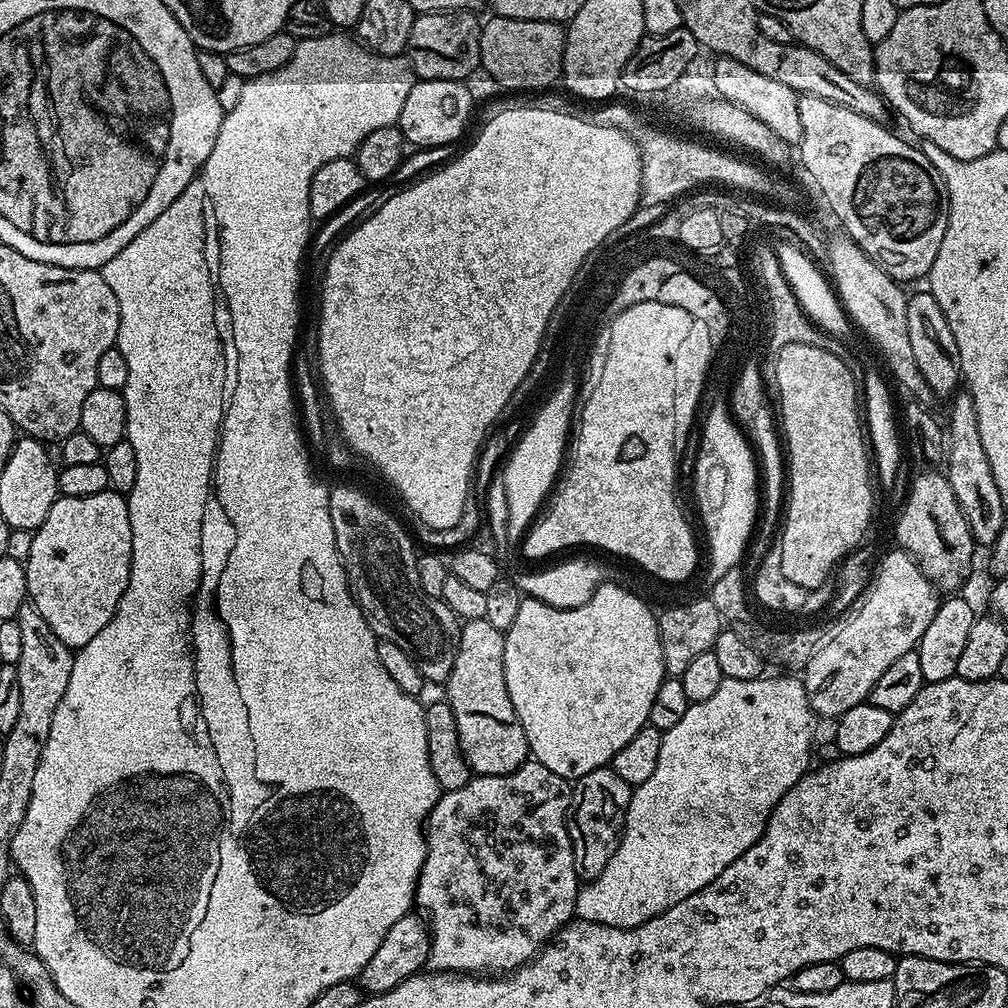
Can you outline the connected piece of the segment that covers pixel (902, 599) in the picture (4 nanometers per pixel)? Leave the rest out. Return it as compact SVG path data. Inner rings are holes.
M895 551L886 553L880 565L878 560L866 595L847 617L849 620L839 625L840 636L835 633L832 644L820 655L811 657L802 670L804 689L817 717L839 718L846 710L865 703L871 697L874 682L882 678L890 662L913 651L922 634L926 634L930 618L934 618L937 589L924 577L909 553Z

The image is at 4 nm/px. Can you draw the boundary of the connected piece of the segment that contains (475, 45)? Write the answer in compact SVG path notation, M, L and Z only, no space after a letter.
M471 11L426 12L417 15L410 30L406 59L415 75L421 80L463 80L469 79L472 71L480 68L480 30L481 21L471 16Z

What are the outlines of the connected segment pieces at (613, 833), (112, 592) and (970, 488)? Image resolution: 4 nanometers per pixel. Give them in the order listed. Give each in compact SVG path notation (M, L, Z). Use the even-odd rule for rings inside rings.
M605 766L598 770L590 770L590 774L575 781L571 789L572 806L568 814L570 846L579 875L585 881L591 882L598 878L598 874L602 874L614 850L618 850L620 836L624 833L624 819L630 806L633 785L622 782L622 778L614 774L611 766Z
M106 491L102 494L90 494L90 498L70 498L60 496L54 506L50 506L50 514L40 528L32 532L30 554L24 564L26 582L28 583L28 600L46 618L46 626L58 634L64 645L79 650L114 618L114 610L118 610L118 602L122 602L122 594L130 582L130 566L132 565L132 531L130 530L130 514L128 501L121 493Z
M960 390L951 397L952 409L946 420L946 475L950 482L950 490L954 490L954 498L958 498L958 506L970 526L970 534L977 545L990 546L998 538L998 534L1006 526L1006 509L1002 506L1002 494L998 494L998 486L994 482L994 474L990 470L990 462L986 458L986 450L982 450L982 437L978 434L978 414L974 414L972 396L966 390Z

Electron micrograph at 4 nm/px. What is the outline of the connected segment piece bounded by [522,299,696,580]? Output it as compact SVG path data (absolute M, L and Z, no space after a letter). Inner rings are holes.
M652 300L646 302L640 302L638 305L630 306L628 309L622 310L616 316L613 317L610 327L607 329L606 334L608 334L608 357L604 360L604 365L600 368L600 377L596 380L596 385L592 388L592 393L588 396L588 401L584 404L584 409L579 409L578 412L578 423L574 428L574 435L570 440L570 451L567 453L566 459L561 467L559 477L542 509L542 511L537 515L536 519L532 521L527 532L524 533L522 537L522 545L524 544L524 556L528 560L540 560L536 562L544 562L547 556L552 556L555 552L560 552L563 548L572 548L575 544L589 544L592 548L601 548L604 552L613 552L616 558L623 558L626 560L632 560L637 569L649 572L652 576L657 576L660 580L688 580L692 576L692 571L696 568L696 540L692 537L692 528L688 525L688 520L684 517L684 512L680 509L680 504L676 501L678 498L678 491L676 488L676 477L677 477L677 465L678 465L678 454L672 448L672 356L676 356L676 348L680 348L680 340L684 340L684 332L688 332L688 314L686 310L678 310L678 306L666 306L660 300Z

